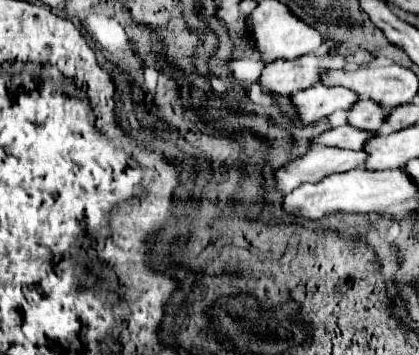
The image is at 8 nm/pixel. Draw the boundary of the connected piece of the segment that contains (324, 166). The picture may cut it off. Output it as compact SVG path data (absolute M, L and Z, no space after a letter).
M330 146L310 148L304 156L276 170L278 188L288 194L302 184L316 184L334 172L346 172L362 166L366 156L368 156L366 152L342 150L342 148L330 148Z

